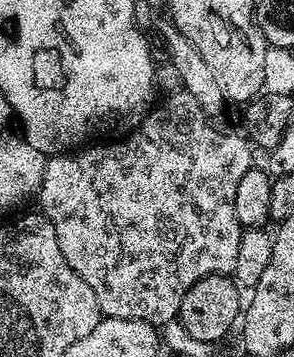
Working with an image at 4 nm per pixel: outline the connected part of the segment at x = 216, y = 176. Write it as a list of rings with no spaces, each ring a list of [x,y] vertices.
[[[176,92],[166,95],[162,100],[164,102],[159,107],[156,105],[134,130],[118,140],[108,141],[111,142],[108,146],[91,144],[78,152],[48,157],[43,164],[43,179],[37,195],[37,203],[39,202],[40,206],[38,209],[43,217],[49,220],[49,224],[53,224],[57,232],[57,244],[61,248],[61,256],[65,256],[69,268],[73,268],[73,272],[77,272],[77,276],[81,276],[81,280],[85,280],[85,284],[93,288],[93,296],[97,296],[100,315],[104,318],[121,320],[145,320],[156,328],[178,319],[181,300],[185,300],[185,292],[189,292],[189,288],[193,288],[197,280],[210,274],[230,275],[234,271],[237,264],[237,248],[241,248],[244,227],[240,226],[237,220],[233,199],[237,197],[237,184],[241,184],[241,176],[245,176],[245,172],[253,168],[252,143],[242,133],[226,134],[225,131],[218,130],[211,123],[214,121],[201,108],[201,104],[193,100],[193,96],[189,96],[186,92]]]

